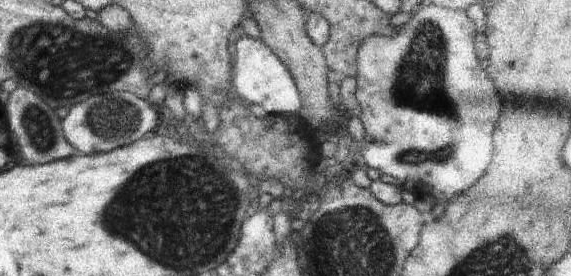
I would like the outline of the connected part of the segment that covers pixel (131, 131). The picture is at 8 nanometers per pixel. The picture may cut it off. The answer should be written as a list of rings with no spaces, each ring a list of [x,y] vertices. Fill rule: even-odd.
[[[129,91],[89,96],[89,99],[79,102],[77,106],[68,108],[68,113],[62,120],[64,137],[77,154],[113,151],[157,132],[159,129],[155,129],[155,125],[159,125],[159,115],[153,105]]]

